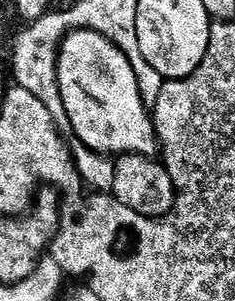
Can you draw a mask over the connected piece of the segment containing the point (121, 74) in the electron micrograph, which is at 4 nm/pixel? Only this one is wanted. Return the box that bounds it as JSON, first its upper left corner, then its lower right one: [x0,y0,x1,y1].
[59,29,160,157]

